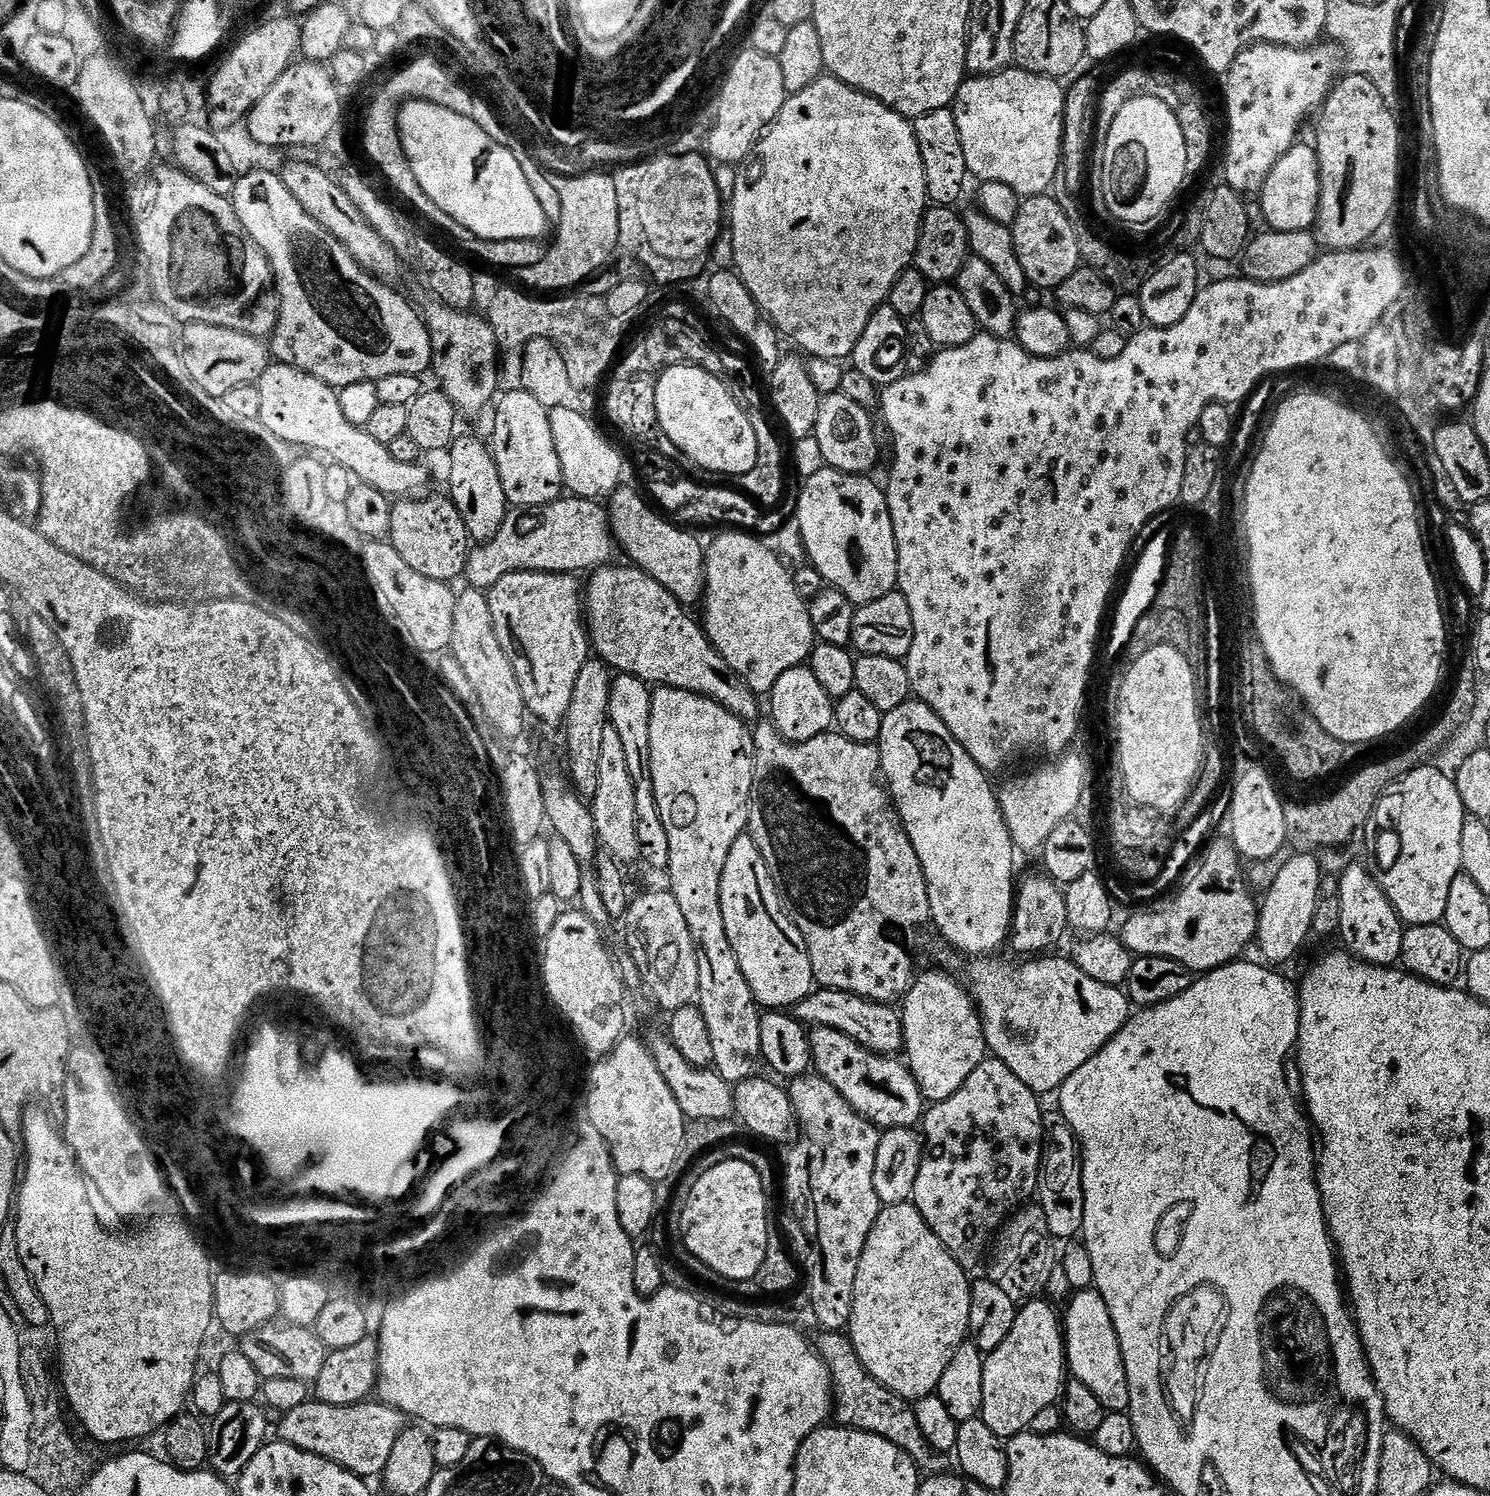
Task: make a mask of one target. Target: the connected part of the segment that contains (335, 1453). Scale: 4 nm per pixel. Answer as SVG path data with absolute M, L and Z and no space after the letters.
M309 1398L302 1406L283 1413L279 1420L281 1441L318 1458L328 1459L361 1478L379 1477L383 1473L386 1461L394 1451L394 1442L398 1442L406 1427L404 1413L389 1404L365 1402L330 1406L315 1398Z

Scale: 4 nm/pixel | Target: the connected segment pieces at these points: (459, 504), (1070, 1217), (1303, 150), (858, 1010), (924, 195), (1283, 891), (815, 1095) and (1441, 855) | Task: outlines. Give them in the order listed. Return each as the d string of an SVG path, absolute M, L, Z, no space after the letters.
M457 439L451 445L452 469L448 472L448 488L452 491L450 502L456 507L460 521L466 526L469 537L473 541L492 540L498 534L500 524L504 520L510 505L504 501L502 484L492 461L492 453L476 440Z
M1064 1126L1051 1129L1050 1139L1044 1145L1040 1159L1039 1178L1037 1180L1036 1200L1048 1222L1049 1235L1053 1239L1075 1239L1084 1227L1085 1198L1083 1182L1083 1153L1079 1141Z
M1298 142L1270 170L1258 193L1260 212L1273 232L1306 232L1317 223L1320 210L1320 160L1311 143Z
M813 991L811 996L796 1005L794 1015L805 1026L838 1030L876 1056L895 1057L896 1051L899 1053L904 1047L901 1013L895 1007L877 1004L874 1000L864 1000L860 996L851 996L848 992Z
M825 74L810 86L793 91L784 101L778 118L756 145L754 160L760 163L760 173L753 178L752 184L740 184L732 192L732 260L736 263L734 271L756 299L760 311L777 329L789 328L792 331L801 353L809 352L809 357L817 360L847 361L866 330L871 316L887 301L896 285L896 279L909 271L916 255L924 213L930 207L926 170L922 166L922 154L918 150L912 124L892 108L879 104L872 96L848 87L831 74Z
M1292 854L1290 862L1279 871L1278 878L1275 879L1274 884L1263 893L1264 900L1262 896L1259 901L1255 943L1258 948L1260 944L1260 952L1265 956L1263 959L1269 965L1280 966L1276 964L1284 964L1287 960L1294 959L1296 951L1303 946L1304 939L1309 939L1312 931L1312 919L1314 918L1314 906L1318 902L1318 886L1322 875L1319 862L1312 856L1315 855Z
M805 1074L796 1077L786 1088L789 1099L792 1100L792 1108L796 1111L796 1124L798 1132L804 1137L800 1140L800 1172L792 1172L788 1176L788 1200L792 1203L792 1208L796 1211L796 1216L800 1219L800 1224L804 1228L813 1228L816 1231L816 1241L812 1244L812 1253L808 1256L808 1272L806 1268L806 1284L808 1280L808 1300L812 1303L812 1312L816 1315L819 1326L825 1332L843 1333L847 1329L850 1318L852 1317L852 1299L854 1298L854 1278L858 1278L858 1262L862 1258L862 1250L866 1246L866 1238L870 1238L870 1230L874 1226L874 1222L878 1218L881 1210L881 1202L878 1194L874 1190L874 1162L878 1154L878 1142L881 1133L875 1124L869 1120L863 1120L849 1104L842 1098L842 1094L838 1094L838 1090L834 1090L834 1086L830 1086L830 1082L826 1082L820 1076L815 1074Z
M1425 766L1405 774L1391 790L1384 793L1376 804L1376 809L1362 829L1364 836L1364 857L1373 878L1378 882L1386 898L1394 906L1405 925L1439 924L1446 914L1446 897L1450 895L1450 882L1461 875L1462 826L1466 813L1462 797L1451 775L1440 768Z

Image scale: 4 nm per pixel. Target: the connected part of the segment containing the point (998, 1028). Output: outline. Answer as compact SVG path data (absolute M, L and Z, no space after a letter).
M1048 958L1024 962L1017 972L1008 968L988 972L970 988L983 1024L987 1051L1001 1060L1037 1096L1053 1095L1059 1090L1074 1070L1090 1062L1090 1058L1097 1056L1113 1040L1130 1015L1130 1001L1117 985L1094 982L1082 974L1071 959L1044 959Z

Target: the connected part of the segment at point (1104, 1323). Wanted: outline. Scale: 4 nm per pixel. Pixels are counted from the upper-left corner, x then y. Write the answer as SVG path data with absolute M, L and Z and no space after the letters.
M1095 1290L1077 1291L1067 1301L1067 1308L1068 1317L1063 1317L1062 1331L1066 1337L1066 1364L1071 1375L1090 1386L1094 1398L1102 1402L1105 1413L1127 1413L1130 1406L1130 1386L1118 1334L1114 1330L1106 1302Z

